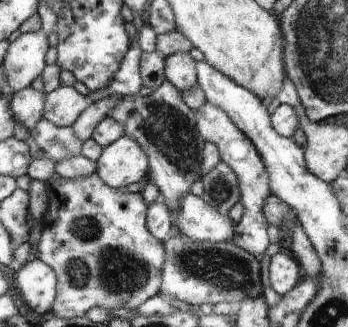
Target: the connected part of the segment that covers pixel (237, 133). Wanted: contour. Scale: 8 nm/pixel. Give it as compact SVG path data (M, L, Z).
M205 102L194 112L194 119L199 134L206 142L212 142L219 148L221 160L234 171L239 181L242 202L242 219L234 225L234 244L244 251L261 258L261 255L270 247L268 235L266 235L266 219L262 215L266 199L272 194L272 187L268 185L267 167L262 163L263 156L258 155L258 148L252 143L249 136L244 136L243 131L229 118L229 115L221 107L210 102Z

